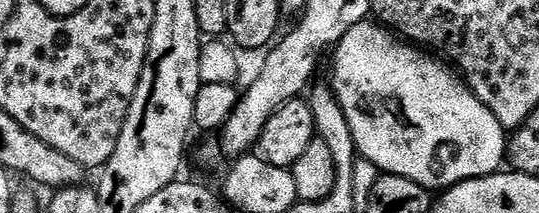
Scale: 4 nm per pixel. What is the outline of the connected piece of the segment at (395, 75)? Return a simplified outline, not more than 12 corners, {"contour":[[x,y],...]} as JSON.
{"contour":[[373,21],[332,55],[357,155],[430,189],[502,170],[506,128]]}

